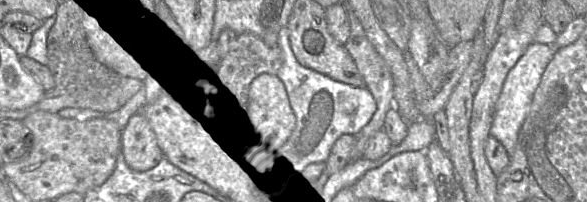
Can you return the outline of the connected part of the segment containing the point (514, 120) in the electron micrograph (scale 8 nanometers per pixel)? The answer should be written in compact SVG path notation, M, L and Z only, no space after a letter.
M532 43L516 65L510 70L505 80L496 103L490 135L505 147L509 156L511 156L515 150L520 128L529 112L535 91L541 82L542 75L557 50L556 46Z

